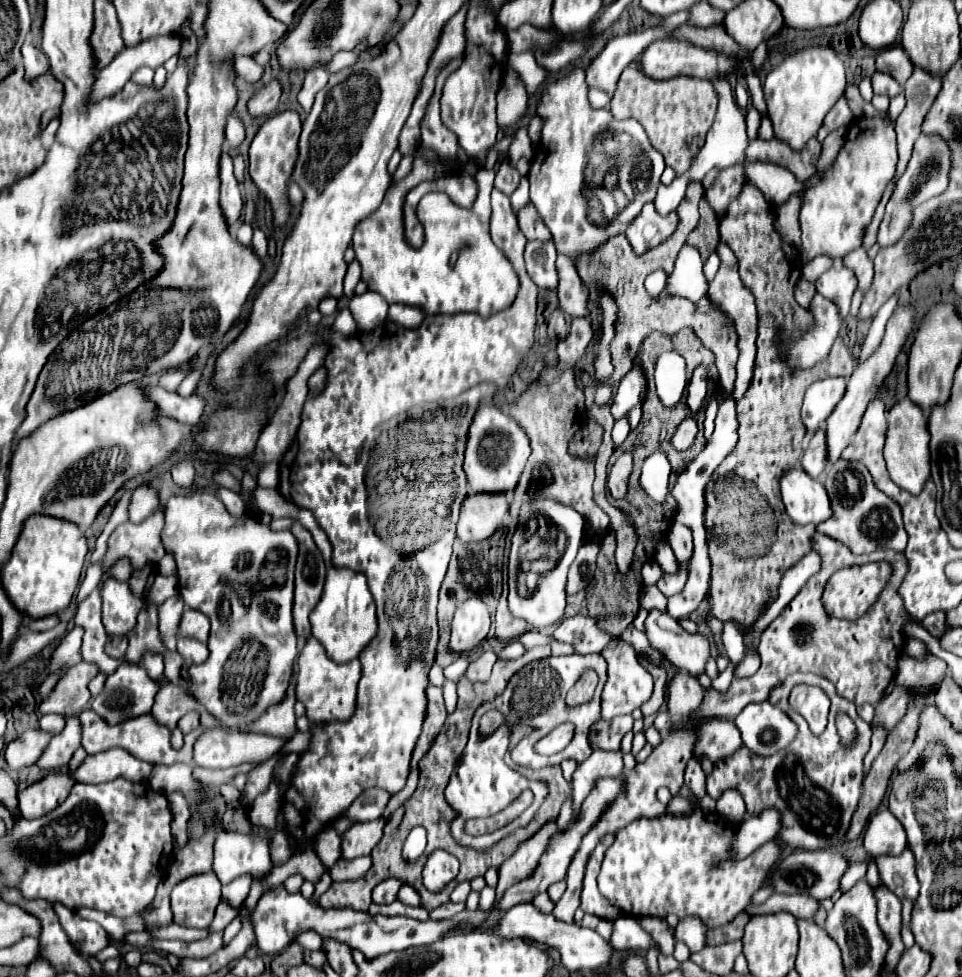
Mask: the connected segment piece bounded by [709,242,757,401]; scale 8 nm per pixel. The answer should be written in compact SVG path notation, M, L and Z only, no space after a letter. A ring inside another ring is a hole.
M721 242L716 251L721 259L721 267L719 267L715 279L709 285L709 299L713 303L717 303L733 319L735 329L737 329L739 356L736 363L736 379L731 397L738 401L749 388L753 377L753 361L756 358L757 305L755 305L755 299L753 299L753 293L745 287L745 283L739 277L738 260L731 249Z

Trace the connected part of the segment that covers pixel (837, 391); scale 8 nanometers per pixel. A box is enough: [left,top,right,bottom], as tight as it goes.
[801,377,847,437]

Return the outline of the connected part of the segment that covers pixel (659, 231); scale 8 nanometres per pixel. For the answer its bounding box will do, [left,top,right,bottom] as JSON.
[625,203,677,255]

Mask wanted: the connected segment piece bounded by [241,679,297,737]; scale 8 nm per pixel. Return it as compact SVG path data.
M295 679L291 681L291 687L287 691L287 697L279 703L267 709L265 715L259 717L257 723L241 729L241 731L255 731L255 733L271 733L277 737L293 737L297 731L295 727Z

